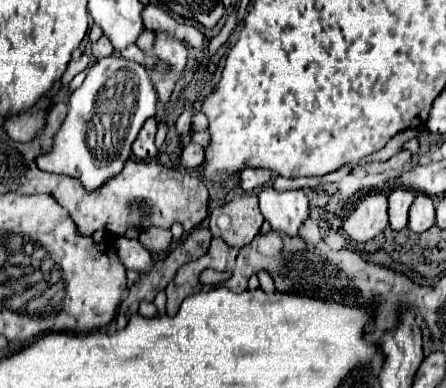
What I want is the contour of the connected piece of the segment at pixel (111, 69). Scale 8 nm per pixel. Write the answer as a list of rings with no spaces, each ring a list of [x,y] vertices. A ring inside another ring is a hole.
[[[116,55],[96,61],[94,65],[90,65],[82,87],[72,91],[70,101],[68,101],[68,117],[56,133],[52,151],[38,157],[38,167],[42,167],[44,171],[50,171],[50,173],[64,173],[64,175],[80,177],[80,181],[86,189],[98,187],[98,183],[104,183],[104,179],[110,179],[110,175],[114,175],[114,171],[122,169],[122,163],[130,157],[130,145],[136,139],[142,123],[156,113],[156,103],[158,103],[156,89],[152,85],[148,71],[140,63],[126,61],[124,57],[116,57]],[[104,91],[108,91],[108,93],[120,91],[120,123],[118,123],[118,141],[116,141],[116,143],[120,143],[120,151],[114,157],[96,157],[88,149],[88,143],[86,143],[88,123],[94,117],[98,99]]]

